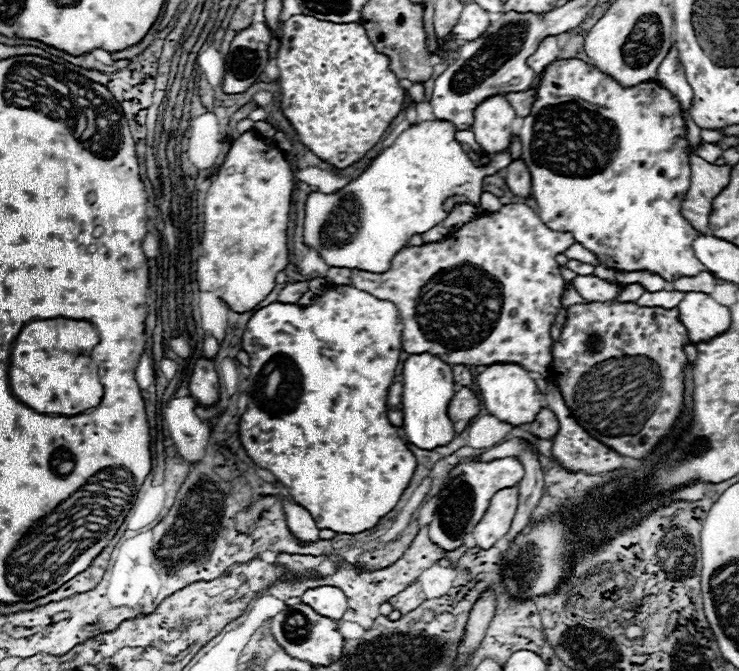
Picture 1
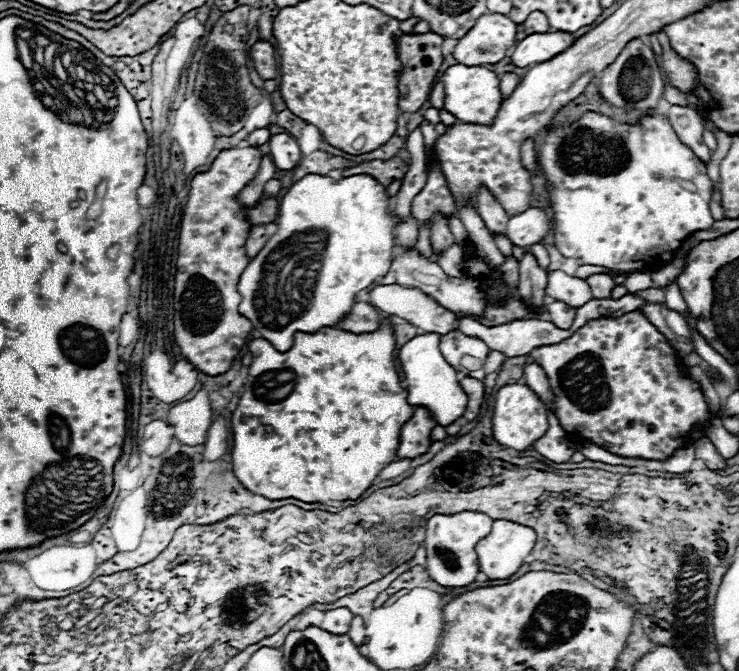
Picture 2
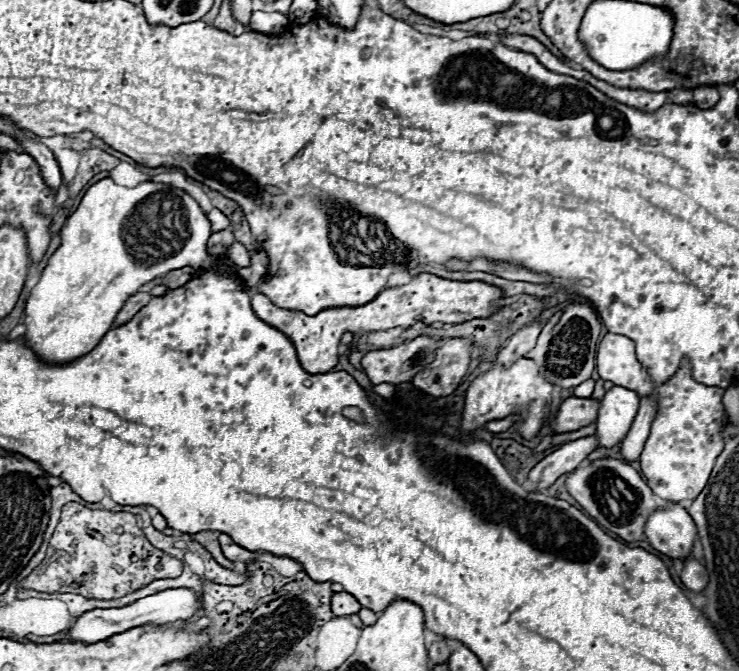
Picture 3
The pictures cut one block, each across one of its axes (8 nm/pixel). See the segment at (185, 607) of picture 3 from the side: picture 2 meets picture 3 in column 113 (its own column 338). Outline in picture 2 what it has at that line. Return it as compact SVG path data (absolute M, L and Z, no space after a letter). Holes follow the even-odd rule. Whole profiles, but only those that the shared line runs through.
M348 608L326 610L324 612L322 628L328 630L328 632L332 632L332 634L336 634L336 636L342 636L342 634L348 634L352 620L354 620L354 614Z

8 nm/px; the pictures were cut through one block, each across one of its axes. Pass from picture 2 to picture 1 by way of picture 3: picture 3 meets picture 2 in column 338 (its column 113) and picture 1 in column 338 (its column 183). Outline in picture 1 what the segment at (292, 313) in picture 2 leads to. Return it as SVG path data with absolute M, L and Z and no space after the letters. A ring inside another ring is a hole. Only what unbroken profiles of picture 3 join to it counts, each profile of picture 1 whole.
M440 120L420 122L408 130L404 130L398 140L384 150L378 160L372 162L372 166L356 180L346 184L342 190L334 194L322 194L322 192L310 192L304 206L304 244L312 250L316 250L328 266L336 268L350 268L350 270L366 270L382 274L390 270L392 258L408 246L410 238L414 234L424 234L436 224L440 224L448 210L444 208L446 200L454 196L464 196L466 204L478 204L482 194L482 180L484 176L490 176L506 168L510 158L510 148L506 152L496 154L487 164L486 168L476 168L468 154L462 150L462 146L454 140L456 130L452 124L444 124Z

